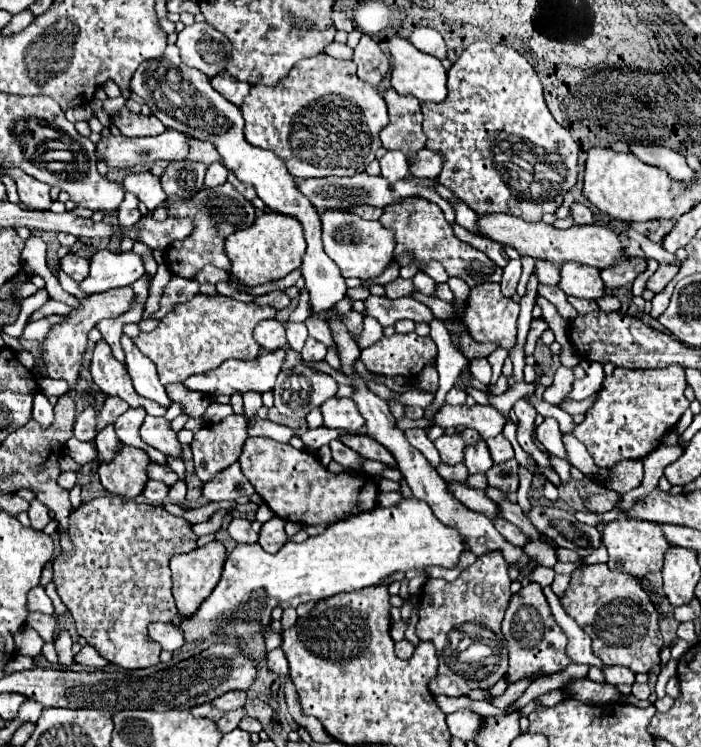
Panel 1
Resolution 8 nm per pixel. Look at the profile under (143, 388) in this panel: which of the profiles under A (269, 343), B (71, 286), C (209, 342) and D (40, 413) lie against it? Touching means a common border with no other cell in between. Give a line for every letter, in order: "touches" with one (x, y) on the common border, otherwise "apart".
A: apart
B: apart
C: touches (149, 359)
D: apart

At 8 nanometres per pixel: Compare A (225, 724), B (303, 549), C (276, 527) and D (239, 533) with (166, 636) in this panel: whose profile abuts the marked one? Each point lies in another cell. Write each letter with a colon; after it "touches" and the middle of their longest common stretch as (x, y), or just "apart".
A: apart
B: touches (182, 630)
C: apart
D: apart

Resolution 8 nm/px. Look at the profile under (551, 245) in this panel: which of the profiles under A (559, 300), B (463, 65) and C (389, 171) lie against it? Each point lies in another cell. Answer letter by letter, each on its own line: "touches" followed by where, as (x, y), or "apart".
A: apart
B: touches (511, 215)
C: apart

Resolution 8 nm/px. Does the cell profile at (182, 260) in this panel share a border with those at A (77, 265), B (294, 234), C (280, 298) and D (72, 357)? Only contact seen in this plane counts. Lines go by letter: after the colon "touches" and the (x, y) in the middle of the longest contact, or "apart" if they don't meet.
A: apart
B: touches (229, 235)
C: apart
D: apart

